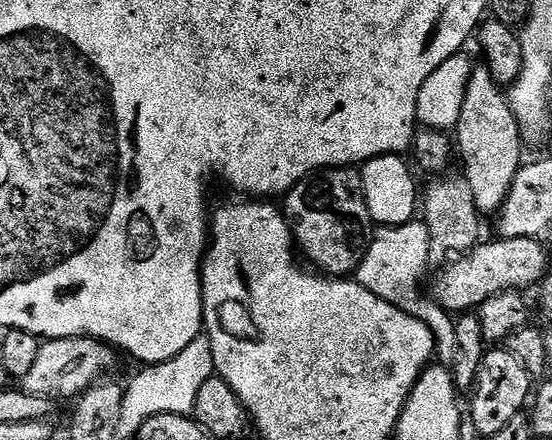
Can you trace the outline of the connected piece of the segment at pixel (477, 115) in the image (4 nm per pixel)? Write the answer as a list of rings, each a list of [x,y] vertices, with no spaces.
[[[483,65],[471,68],[461,113],[454,128],[454,147],[459,162],[460,159],[464,162],[462,174],[470,185],[476,210],[481,213],[499,212],[500,204],[508,196],[508,189],[522,166],[522,140],[516,115],[502,92],[501,84],[494,81],[488,68]]]

